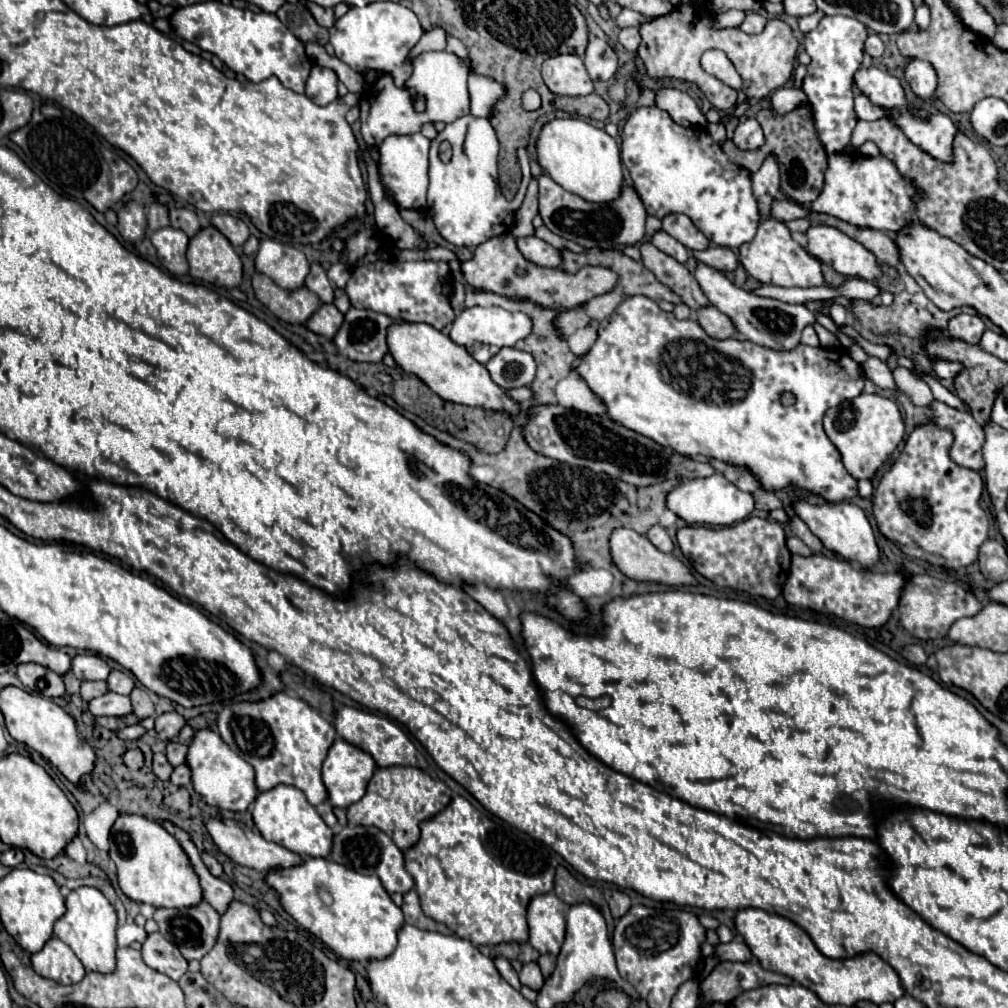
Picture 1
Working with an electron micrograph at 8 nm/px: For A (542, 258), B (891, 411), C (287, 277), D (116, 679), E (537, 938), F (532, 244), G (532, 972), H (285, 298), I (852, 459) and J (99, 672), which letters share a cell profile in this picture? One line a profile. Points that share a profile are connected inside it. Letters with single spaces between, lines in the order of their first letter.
A F
B I
C
D
E
G
H
J

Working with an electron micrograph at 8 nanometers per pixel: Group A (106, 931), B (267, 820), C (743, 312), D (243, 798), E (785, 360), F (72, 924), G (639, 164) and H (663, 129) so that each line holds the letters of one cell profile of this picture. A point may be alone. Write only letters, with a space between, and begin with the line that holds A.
A F
B
C
D
E
G H

